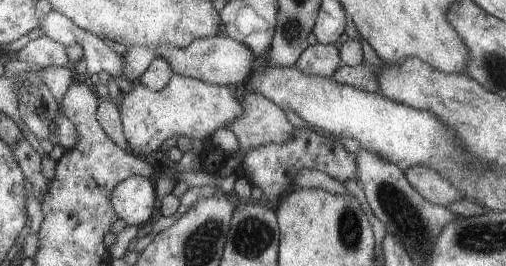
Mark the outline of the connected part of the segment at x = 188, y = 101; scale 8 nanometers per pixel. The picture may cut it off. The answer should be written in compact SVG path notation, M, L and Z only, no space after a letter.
M173 74L170 81L158 91L149 90L134 82L127 94L117 102L123 136L133 155L156 159L163 142L172 136L185 136L201 140L217 129L228 128L244 113L240 90L234 86L211 85L200 80Z

